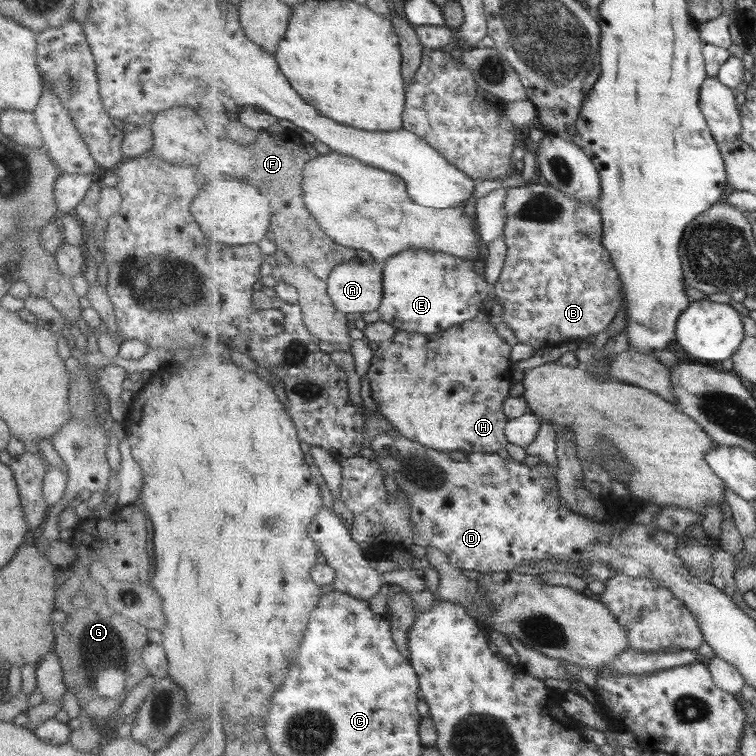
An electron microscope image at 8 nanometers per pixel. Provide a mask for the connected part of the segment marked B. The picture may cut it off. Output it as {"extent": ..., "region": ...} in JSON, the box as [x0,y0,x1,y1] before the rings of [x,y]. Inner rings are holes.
{"extent":[495,183,626,350],"region":[[[546,183],[546,186],[532,184],[531,186],[509,188],[504,208],[507,223],[503,237],[506,239],[509,252],[507,253],[505,269],[503,269],[500,279],[495,284],[495,295],[497,296],[497,302],[501,303],[504,309],[503,321],[513,330],[519,342],[528,344],[536,348],[536,350],[540,348],[555,348],[555,346],[559,346],[567,341],[580,341],[584,338],[587,340],[587,336],[590,334],[597,334],[601,330],[606,330],[614,321],[619,310],[624,306],[626,292],[620,272],[613,266],[612,254],[604,245],[604,220],[602,219],[599,206],[579,202],[572,196]]]}

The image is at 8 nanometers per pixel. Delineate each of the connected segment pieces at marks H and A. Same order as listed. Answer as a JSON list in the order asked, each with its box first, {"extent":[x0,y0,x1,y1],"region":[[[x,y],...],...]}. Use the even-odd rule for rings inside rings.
[{"extent":[367,315,514,456],"region":[[[489,315],[464,322],[463,324],[448,328],[434,335],[420,332],[398,331],[391,340],[380,342],[375,350],[375,356],[373,357],[370,371],[367,374],[371,388],[371,397],[375,402],[375,407],[385,415],[385,418],[387,418],[403,436],[409,436],[411,440],[417,440],[417,442],[421,442],[421,444],[425,444],[425,446],[429,446],[429,448],[434,448],[441,452],[459,450],[469,454],[469,456],[474,453],[497,454],[501,448],[507,448],[507,446],[509,446],[506,428],[510,418],[505,414],[504,404],[511,396],[511,385],[514,382],[511,379],[512,347],[513,346],[509,346],[509,344],[497,334],[497,328],[495,328],[495,325],[489,320]]]},{"extent":[328,260,384,314],"region":[[[351,260],[337,266],[328,278],[328,293],[341,312],[359,314],[380,309],[384,299],[384,262],[372,260]]]}]

